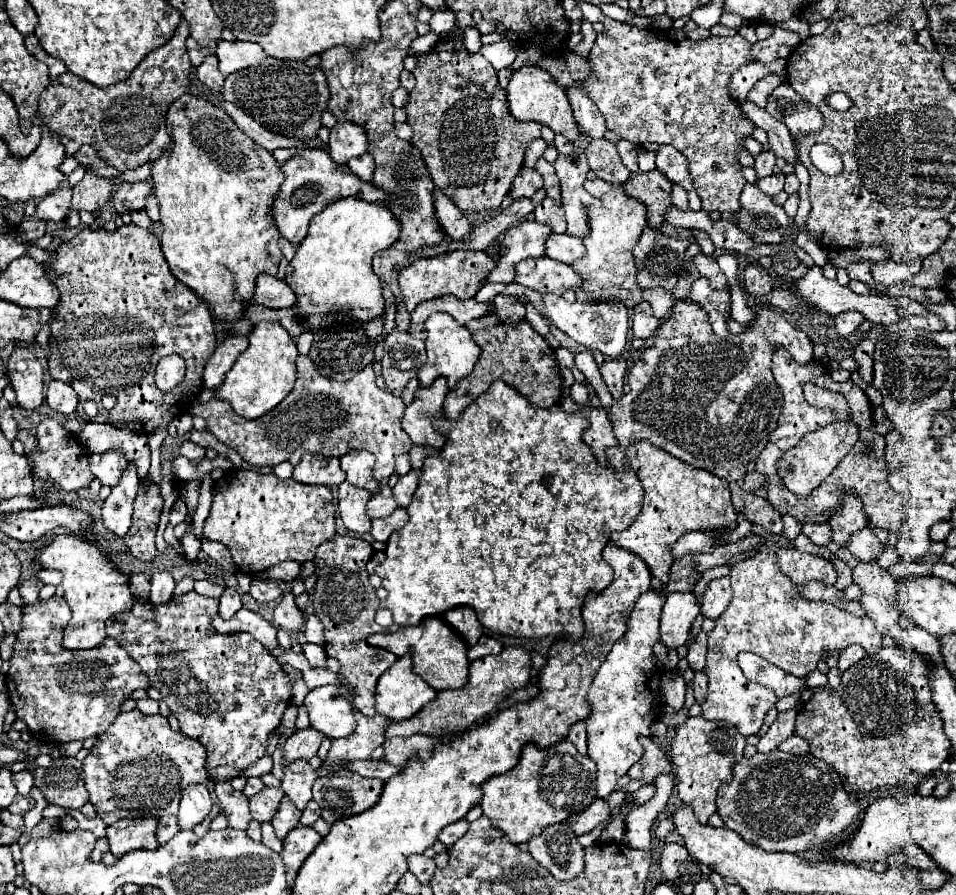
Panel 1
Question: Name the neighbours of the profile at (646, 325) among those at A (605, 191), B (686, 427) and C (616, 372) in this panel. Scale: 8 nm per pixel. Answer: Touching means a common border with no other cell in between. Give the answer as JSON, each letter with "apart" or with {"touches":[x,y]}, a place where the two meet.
{"A":{"touches":[651,308]},"B":{"touches":[656,331]},"C":"apart"}

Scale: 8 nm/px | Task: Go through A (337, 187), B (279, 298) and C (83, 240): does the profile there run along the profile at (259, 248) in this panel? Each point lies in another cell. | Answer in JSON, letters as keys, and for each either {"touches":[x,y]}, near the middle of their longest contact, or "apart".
{"A":{"touches":[275,199]},"B":{"touches":[255,283]},"C":{"touches":[183,283]}}

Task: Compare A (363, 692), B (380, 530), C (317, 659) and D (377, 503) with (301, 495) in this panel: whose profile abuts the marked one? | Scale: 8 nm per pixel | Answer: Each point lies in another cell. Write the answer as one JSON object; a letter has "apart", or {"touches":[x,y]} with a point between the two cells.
{"A":{"touches":[321,543]},"B":"apart","C":"apart","D":"apart"}

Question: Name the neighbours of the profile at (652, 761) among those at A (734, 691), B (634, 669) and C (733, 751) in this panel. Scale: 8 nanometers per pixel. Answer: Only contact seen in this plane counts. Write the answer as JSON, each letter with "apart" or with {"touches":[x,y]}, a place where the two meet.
{"A":"apart","B":{"touches":[642,749]},"C":{"touches":[670,762]}}

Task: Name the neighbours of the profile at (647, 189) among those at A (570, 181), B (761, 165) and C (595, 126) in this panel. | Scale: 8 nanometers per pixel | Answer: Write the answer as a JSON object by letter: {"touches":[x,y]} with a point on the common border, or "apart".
{"A":"apart","B":"apart","C":"apart"}

